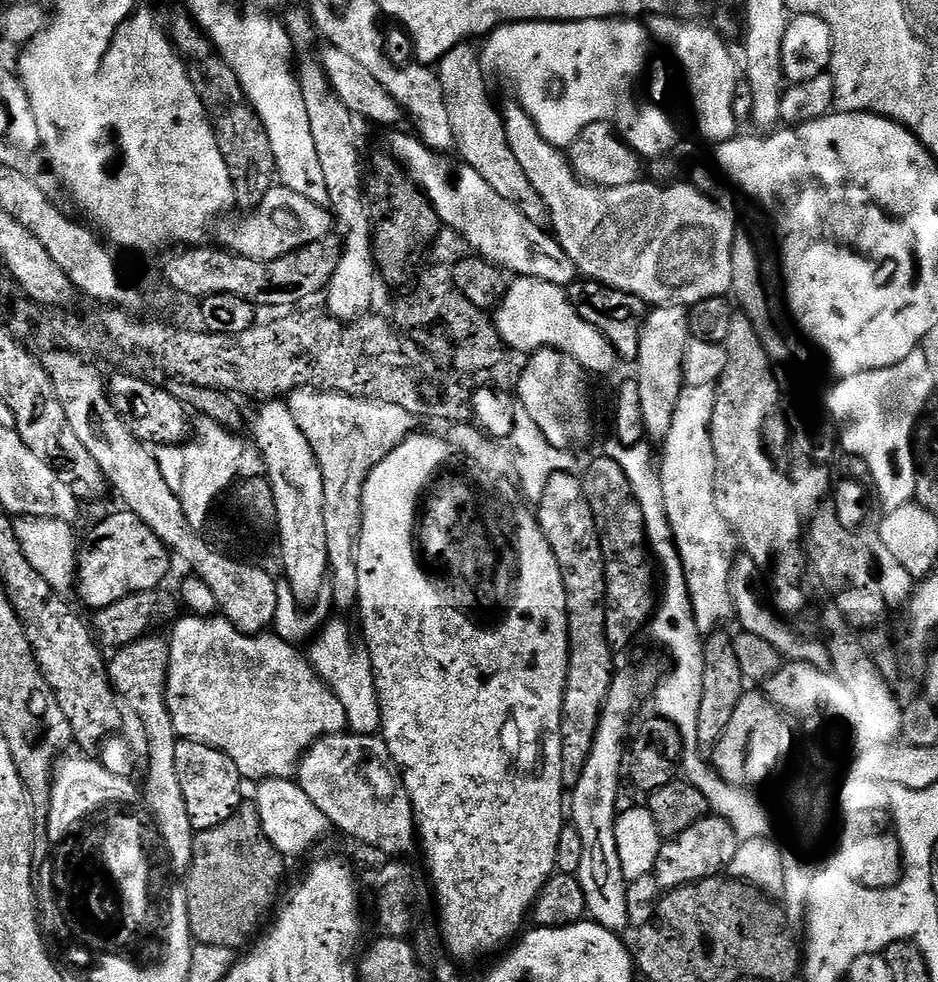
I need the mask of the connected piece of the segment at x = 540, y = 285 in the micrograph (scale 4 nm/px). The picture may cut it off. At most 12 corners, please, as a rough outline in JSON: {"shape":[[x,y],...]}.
{"shape":[[516,278],[494,318],[505,349],[562,352],[604,376],[618,357],[563,287]]}

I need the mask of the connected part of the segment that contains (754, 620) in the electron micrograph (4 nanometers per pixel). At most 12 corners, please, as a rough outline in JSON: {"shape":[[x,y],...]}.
{"shape":[[735,557],[739,627],[785,661],[827,669],[827,647],[795,632],[756,585],[757,566]]}

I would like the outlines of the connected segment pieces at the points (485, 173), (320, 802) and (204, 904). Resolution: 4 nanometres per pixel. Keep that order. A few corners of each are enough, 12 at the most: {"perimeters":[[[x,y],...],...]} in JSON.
{"perimeters":[[[479,54],[440,62],[461,161],[547,225],[548,207],[514,156]],[[321,746],[296,782],[360,863],[416,842],[411,807],[378,760]],[[241,807],[192,853],[193,941],[247,949],[285,861]]]}

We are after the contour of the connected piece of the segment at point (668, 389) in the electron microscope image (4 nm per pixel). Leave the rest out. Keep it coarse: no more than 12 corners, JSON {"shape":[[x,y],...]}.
{"shape":[[653,307],[634,383],[644,434],[667,440],[694,324]]}

